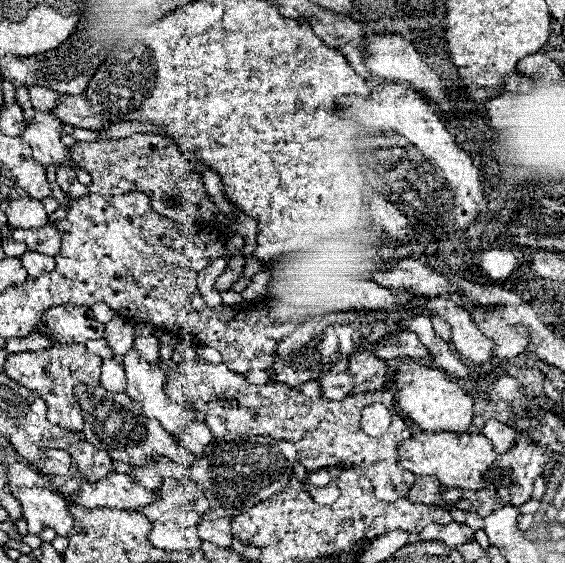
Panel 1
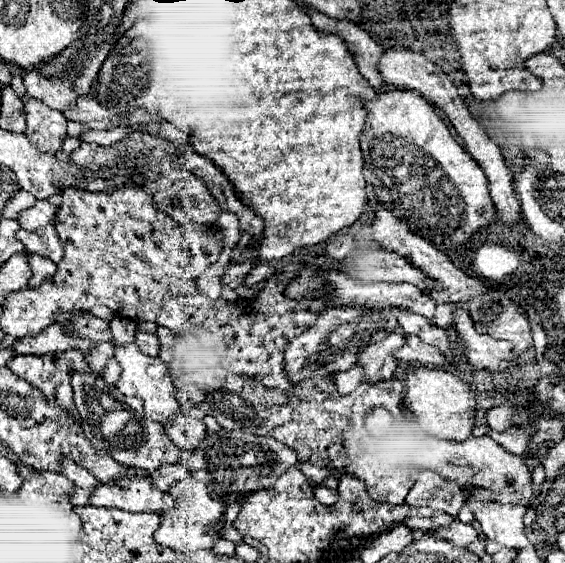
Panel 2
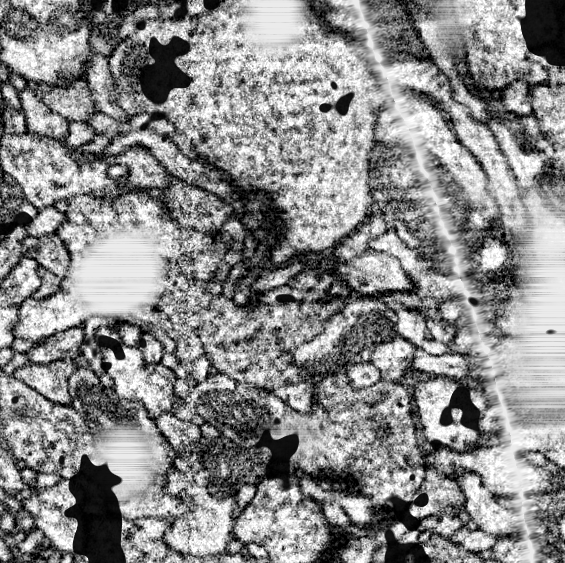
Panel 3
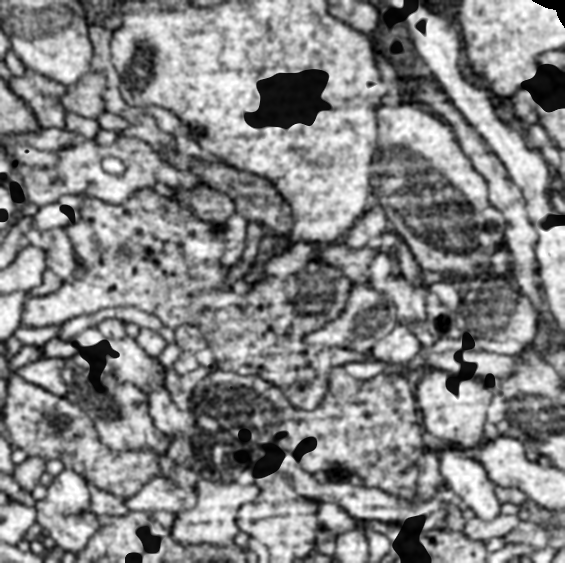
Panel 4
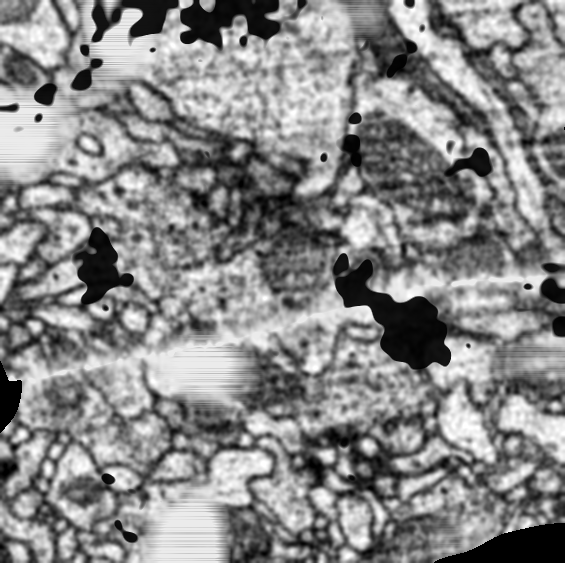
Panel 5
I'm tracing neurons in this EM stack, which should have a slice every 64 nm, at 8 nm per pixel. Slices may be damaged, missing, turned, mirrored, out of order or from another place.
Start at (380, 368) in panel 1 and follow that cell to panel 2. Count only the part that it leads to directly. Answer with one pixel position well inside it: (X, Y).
(379, 360)

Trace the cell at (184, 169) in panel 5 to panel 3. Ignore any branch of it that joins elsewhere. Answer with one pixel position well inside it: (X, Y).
(196, 209)

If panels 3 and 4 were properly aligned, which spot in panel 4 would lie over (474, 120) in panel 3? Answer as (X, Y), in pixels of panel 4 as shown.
(476, 127)

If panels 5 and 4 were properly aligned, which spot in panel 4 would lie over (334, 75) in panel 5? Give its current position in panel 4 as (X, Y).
(362, 112)

